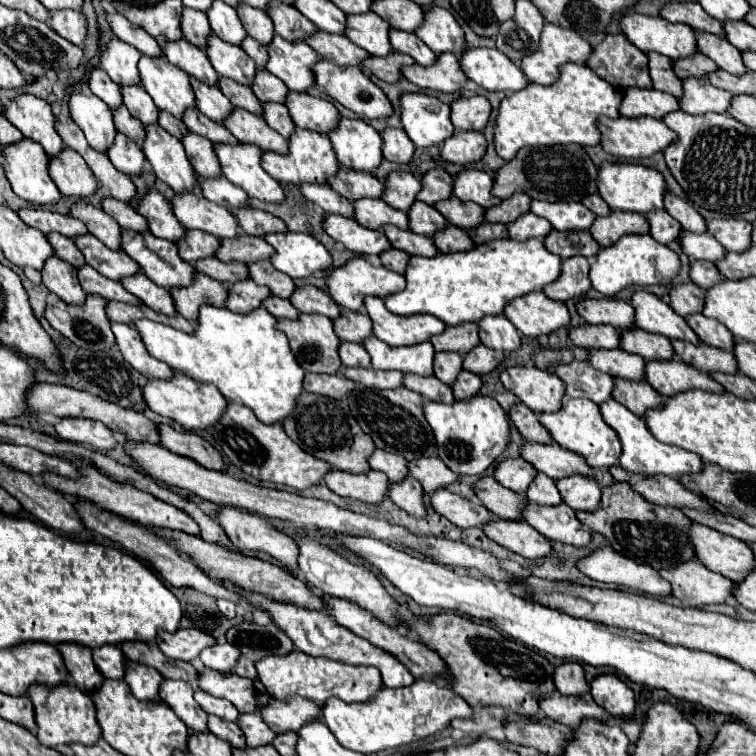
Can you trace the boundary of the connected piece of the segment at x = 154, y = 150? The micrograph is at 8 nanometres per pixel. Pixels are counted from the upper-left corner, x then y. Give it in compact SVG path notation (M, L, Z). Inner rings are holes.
M152 124L152 126L146 126L146 140L142 142L142 150L146 154L146 160L152 164L152 170L154 174L166 182L176 194L184 194L184 192L196 192L198 186L196 186L196 170L192 168L192 164L188 164L188 156L184 152L184 146L180 140L172 138L160 124Z

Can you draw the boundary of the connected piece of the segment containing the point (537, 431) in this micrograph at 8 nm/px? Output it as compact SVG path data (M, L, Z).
M516 404L510 408L510 422L514 422L514 426L520 430L520 434L528 440L528 442L536 442L536 444L552 444L552 434L548 434L548 430L544 430L544 426L540 426L538 416L524 404Z

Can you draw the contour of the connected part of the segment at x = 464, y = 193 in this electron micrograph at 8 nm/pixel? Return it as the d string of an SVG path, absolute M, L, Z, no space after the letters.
M466 168L454 178L454 196L460 198L462 202L476 202L482 208L492 208L498 206L502 200L492 196L492 184L494 176L482 170Z

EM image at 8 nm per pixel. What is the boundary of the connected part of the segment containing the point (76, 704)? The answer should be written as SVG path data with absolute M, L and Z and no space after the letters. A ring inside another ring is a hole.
M74 684L56 686L52 690L46 686L32 686L28 694L36 710L36 724L38 724L36 736L44 746L56 748L56 746L70 746L76 742L84 746L92 746L96 744L96 740L102 738L102 730L100 730L100 724L96 722L96 710L94 710L92 698L80 692L78 688L74 688Z

